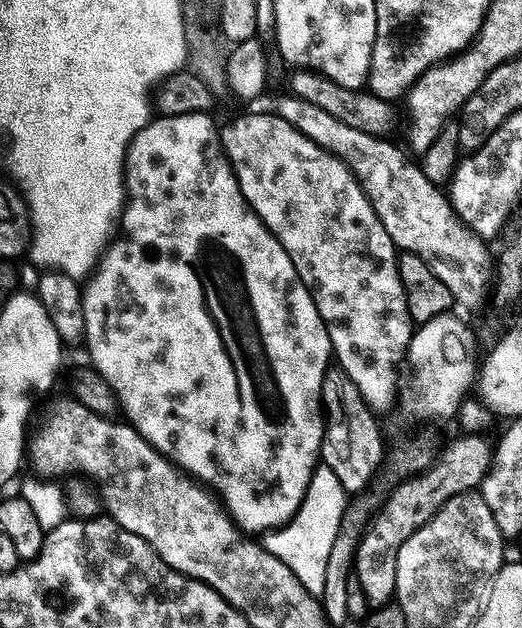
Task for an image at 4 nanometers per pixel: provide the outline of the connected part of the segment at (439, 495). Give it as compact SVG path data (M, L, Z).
M482 435L457 436L443 453L438 453L435 462L427 469L400 481L387 492L387 501L384 499L378 505L370 523L362 531L356 546L354 571L361 580L361 588L372 609L382 608L395 600L397 556L405 540L432 519L449 498L463 491L478 489L483 483L483 476L491 466L492 445L487 445Z

